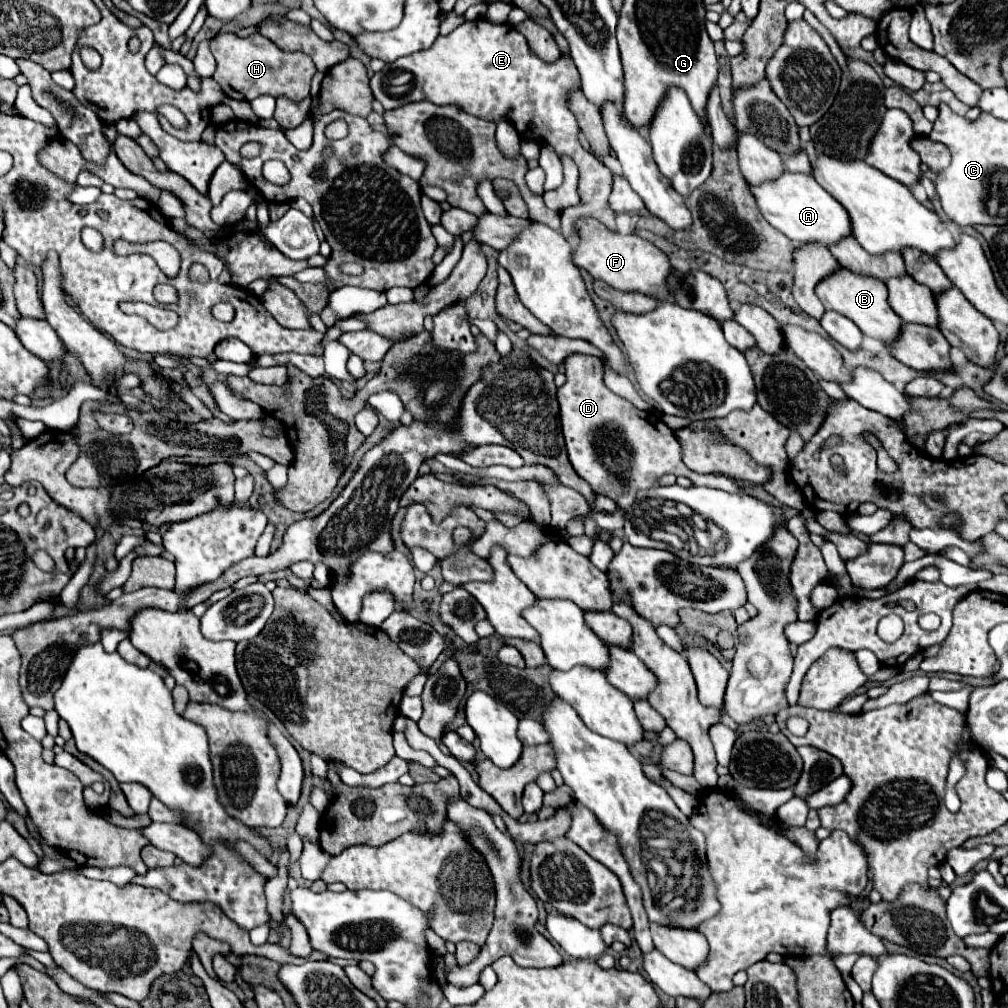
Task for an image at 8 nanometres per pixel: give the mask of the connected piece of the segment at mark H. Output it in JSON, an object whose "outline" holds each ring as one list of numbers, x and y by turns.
{"outline":[[220,33,210,41,210,51,218,65,214,79,232,99,252,101,260,95,286,95,294,101,300,101,310,95,310,79,316,71,312,59,300,51,282,51,276,43,260,33,248,37]]}

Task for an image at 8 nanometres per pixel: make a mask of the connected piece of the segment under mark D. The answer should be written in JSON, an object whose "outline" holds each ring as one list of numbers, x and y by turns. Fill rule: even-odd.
{"outline":[[568,355,564,359,566,383,558,389,560,423,566,449,576,473,590,483,598,495,606,495,624,511,632,507,638,491,656,487,666,473,688,477,694,485,738,493,740,487,726,475,700,475,690,471,682,461,682,447,674,431,656,415,640,411,630,401,612,393,604,381,604,365,592,355]]}

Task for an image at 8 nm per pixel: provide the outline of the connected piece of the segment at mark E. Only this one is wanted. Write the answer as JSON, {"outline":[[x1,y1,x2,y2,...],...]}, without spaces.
{"outline":[[476,19,464,21,446,37,438,37,430,49,388,63,382,71,374,73,370,87,384,109,396,109,414,101,456,105,466,113,492,123,508,121,522,139,542,141,550,145,558,157,568,155,580,169,578,195,582,203,566,207,560,213,562,237,568,241,576,239,576,221,582,217,594,217,610,231,616,231,616,211,608,205,612,173,582,147,576,115,568,107,568,95,580,87,580,75,570,55,562,53,556,61,546,63,534,55,526,37,512,25]]}

